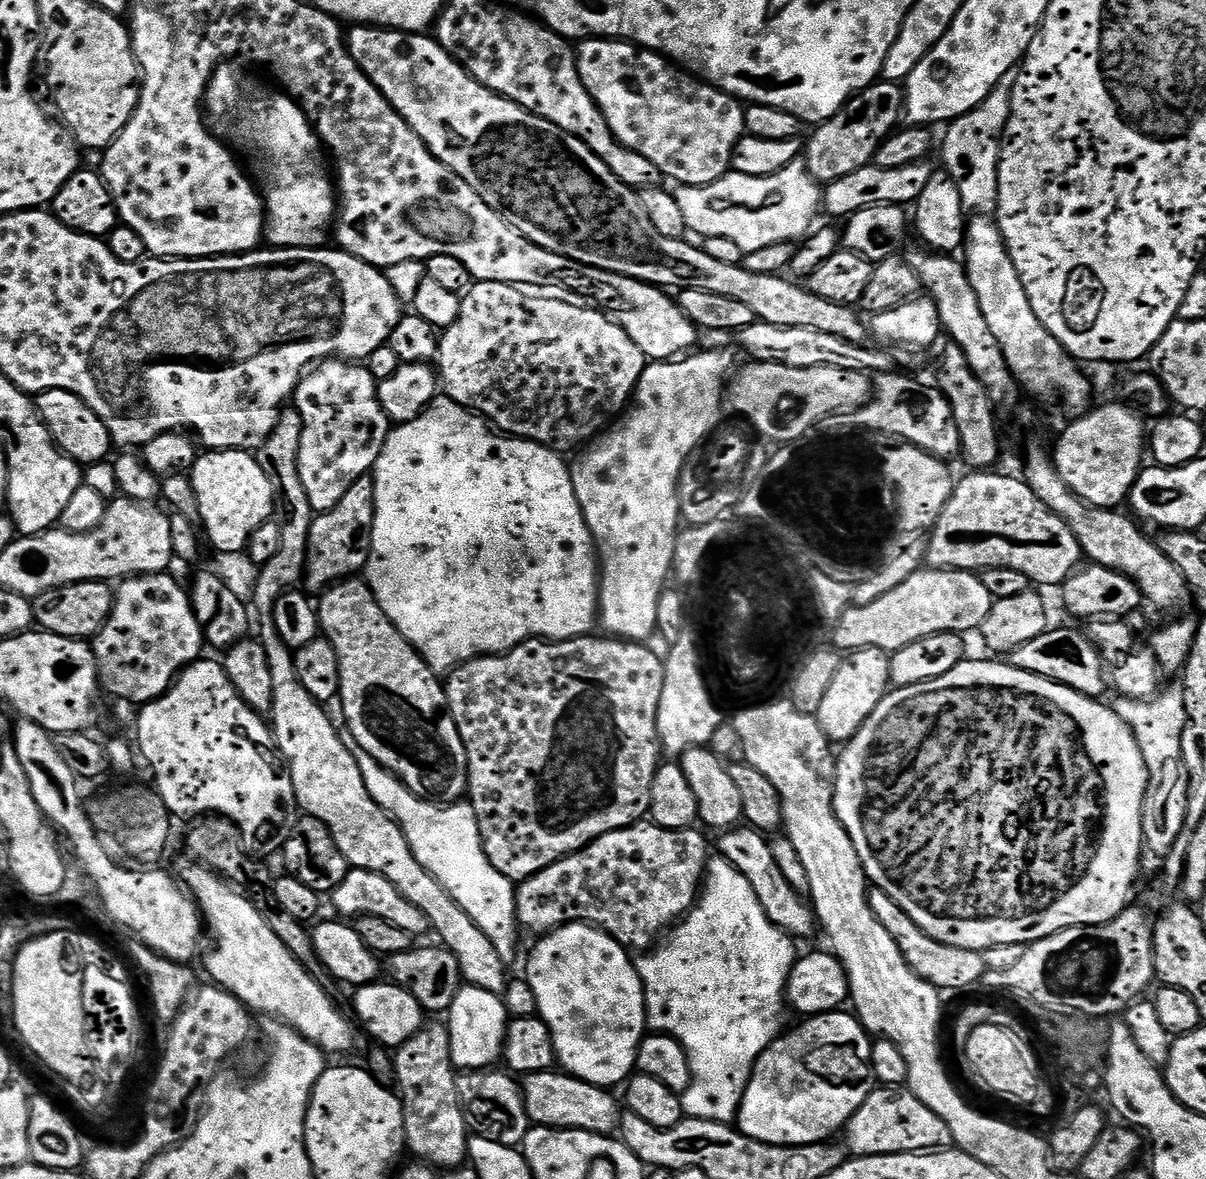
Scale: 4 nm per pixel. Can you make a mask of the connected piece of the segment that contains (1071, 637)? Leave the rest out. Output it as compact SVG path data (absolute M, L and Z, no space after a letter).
M1053 627L1047 630L1040 637L1012 650L1010 662L1018 670L1065 684L1093 698L1103 697L1104 684L1106 688L1106 665L1100 658L1100 650L1085 633L1083 636L1076 628Z

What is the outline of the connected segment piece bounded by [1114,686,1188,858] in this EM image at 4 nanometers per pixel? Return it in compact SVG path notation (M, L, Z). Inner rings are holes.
M1176 686L1169 692L1161 691L1153 698L1135 700L1129 696L1120 696L1114 709L1118 718L1130 726L1138 742L1138 750L1146 762L1148 771L1148 789L1144 799L1144 843L1147 851L1157 852L1160 858L1168 855L1174 846L1178 834L1184 829L1186 818L1186 798L1188 797L1188 775L1182 762L1182 730L1186 730L1186 706L1184 689Z

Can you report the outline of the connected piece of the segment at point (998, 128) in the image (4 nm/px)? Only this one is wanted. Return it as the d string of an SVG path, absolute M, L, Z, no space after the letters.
M1016 72L1002 74L998 86L970 114L962 114L947 125L944 136L943 171L958 186L965 209L972 214L995 213L998 202L998 166L1000 165L1000 146L1004 139L1004 128L1010 118L1010 102L1016 81Z

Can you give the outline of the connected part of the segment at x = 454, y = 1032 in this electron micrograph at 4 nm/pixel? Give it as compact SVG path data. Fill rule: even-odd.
M464 984L454 998L454 1002L448 1007L446 1013L446 1023L450 1034L450 1058L452 1067L464 1072L478 1072L488 1070L493 1067L495 1060L499 1061L504 1054L504 1039L508 1037L508 1026L510 1023L510 1013L497 993L490 990L482 990L473 984Z

